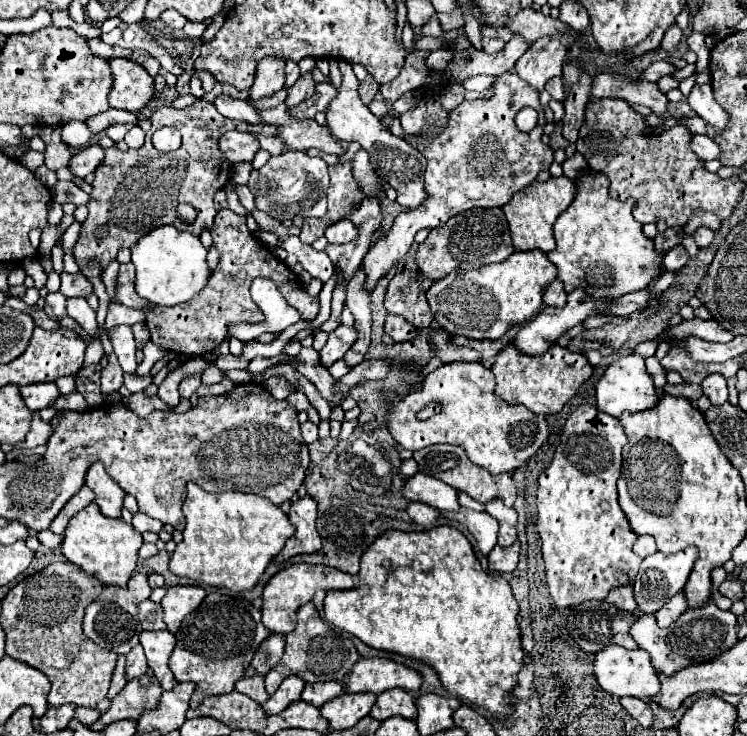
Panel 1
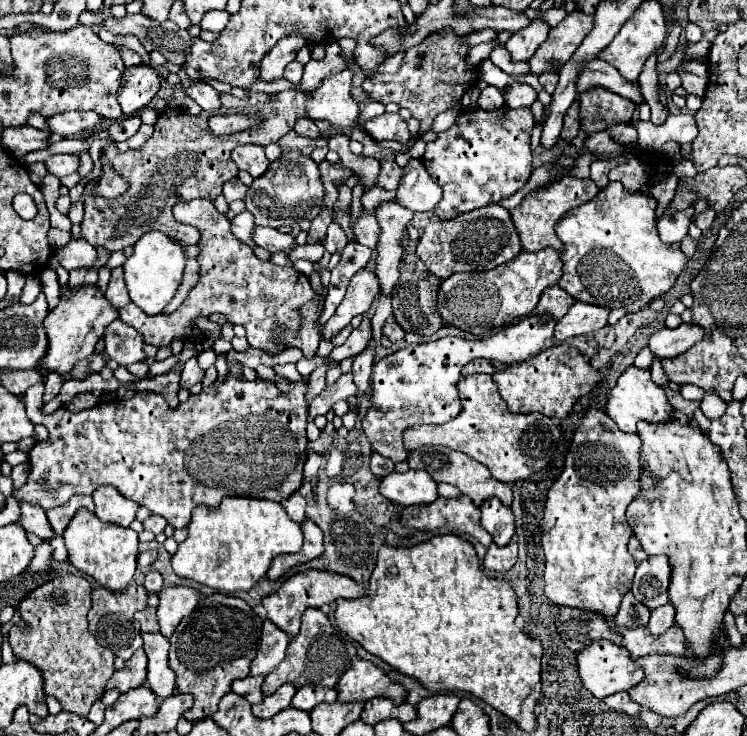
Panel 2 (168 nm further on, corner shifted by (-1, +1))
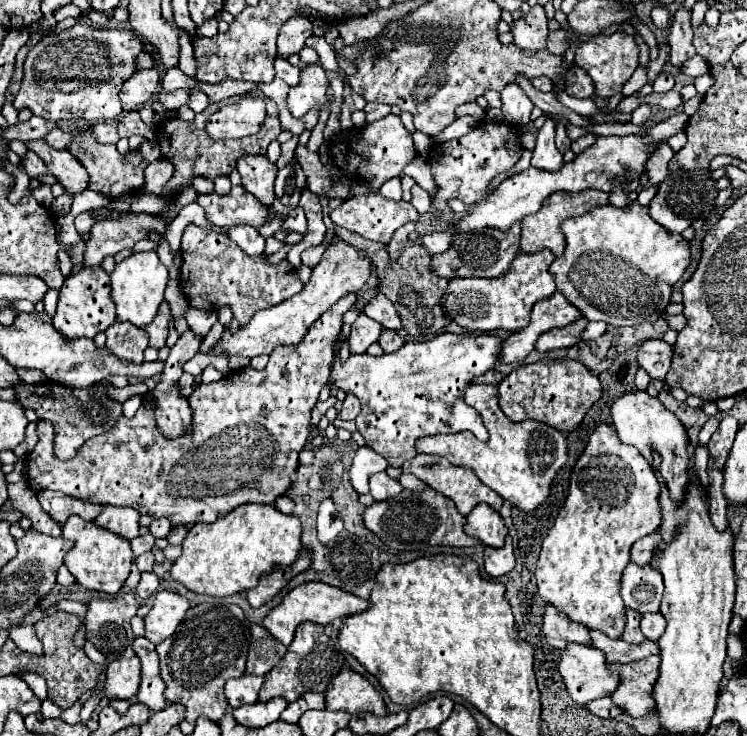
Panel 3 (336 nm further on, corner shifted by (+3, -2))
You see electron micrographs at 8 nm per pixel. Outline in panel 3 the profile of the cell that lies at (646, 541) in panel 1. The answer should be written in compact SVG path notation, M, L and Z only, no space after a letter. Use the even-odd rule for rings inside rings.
M653 533L649 537L639 539L631 549L631 561L637 563L637 565L647 565L651 561L651 557L655 555L659 543L661 543L661 535L659 533Z

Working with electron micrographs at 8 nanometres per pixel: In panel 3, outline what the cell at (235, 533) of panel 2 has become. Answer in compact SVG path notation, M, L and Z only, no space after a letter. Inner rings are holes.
M243 505L211 525L195 523L185 541L183 553L171 567L171 577L189 591L211 597L227 597L249 591L259 577L269 575L273 567L295 563L301 551L301 521L295 515L283 515L273 505Z

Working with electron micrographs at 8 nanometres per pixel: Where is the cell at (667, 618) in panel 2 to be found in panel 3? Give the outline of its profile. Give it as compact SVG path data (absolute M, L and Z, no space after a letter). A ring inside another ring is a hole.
M647 613L641 617L641 631L647 639L657 641L665 631L665 617L661 613Z

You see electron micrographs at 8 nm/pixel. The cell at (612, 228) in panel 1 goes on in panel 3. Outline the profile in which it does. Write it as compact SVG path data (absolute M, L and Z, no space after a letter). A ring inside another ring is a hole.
M637 201L627 209L613 205L595 207L587 215L567 219L561 229L567 247L549 267L557 291L589 321L605 321L613 327L657 321L671 303L673 285L691 261L689 241L663 231L663 227L649 217L649 209Z

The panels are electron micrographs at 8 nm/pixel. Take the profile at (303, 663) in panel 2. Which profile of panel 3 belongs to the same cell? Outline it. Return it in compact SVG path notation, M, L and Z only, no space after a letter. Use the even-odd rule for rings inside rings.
M315 623L299 625L295 631L295 639L287 649L289 651L285 653L285 657L265 675L265 683L259 691L261 703L267 703L273 697L283 697L287 703L293 703L297 697L309 691L325 693L329 681L343 669L343 663L345 663L339 647L325 635L323 627Z

